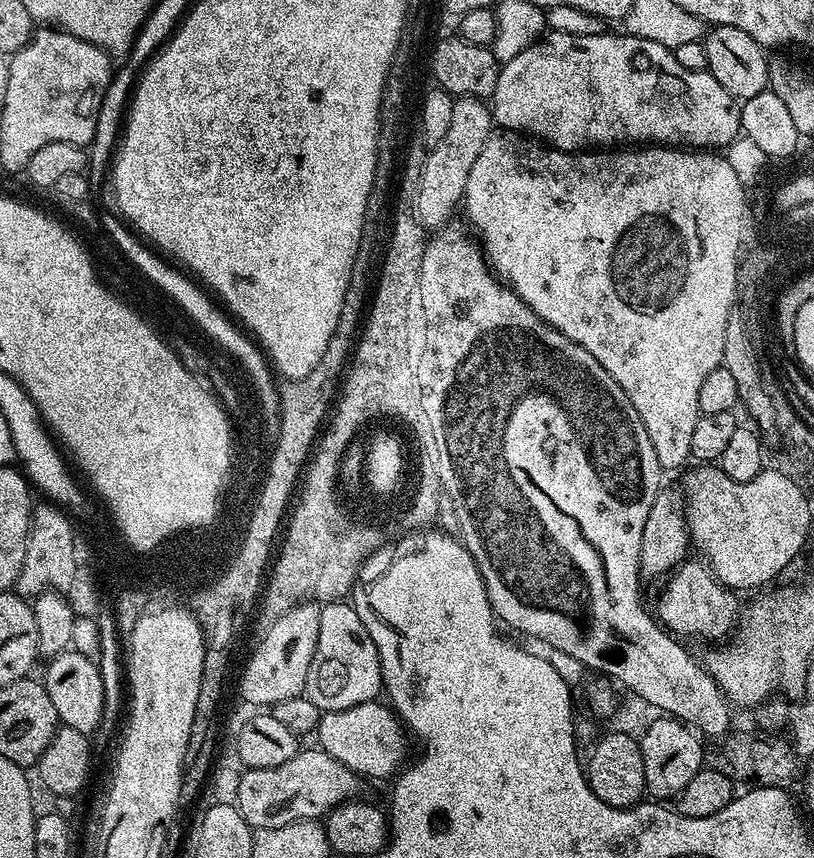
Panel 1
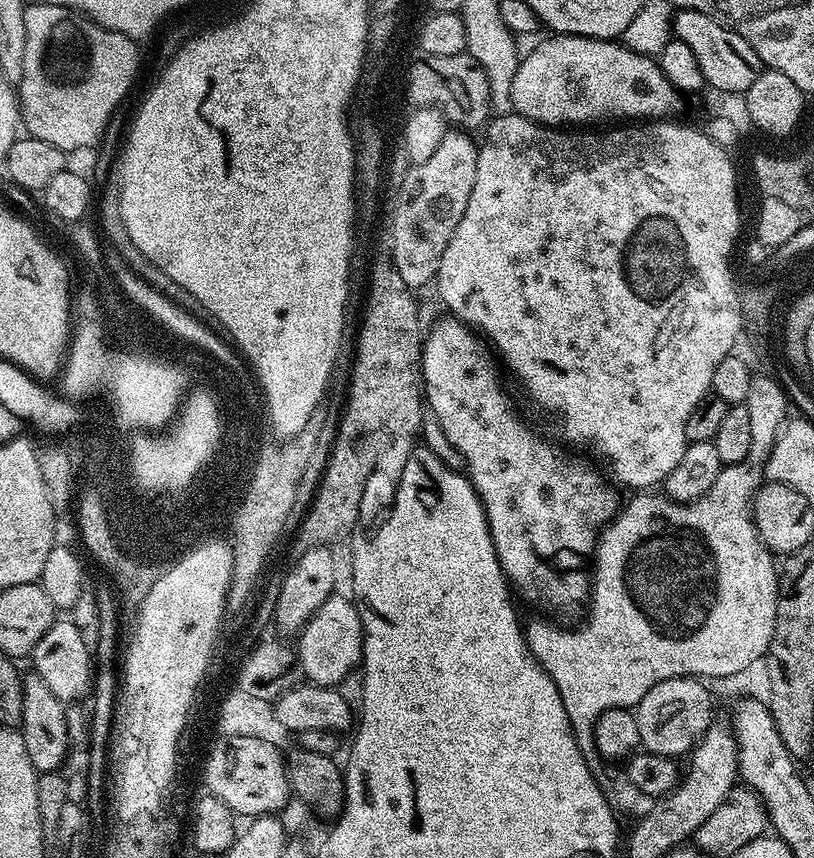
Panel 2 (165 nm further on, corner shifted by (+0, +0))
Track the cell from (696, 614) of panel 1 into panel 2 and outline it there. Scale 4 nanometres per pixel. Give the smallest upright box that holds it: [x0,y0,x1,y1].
[526,375,790,780]

